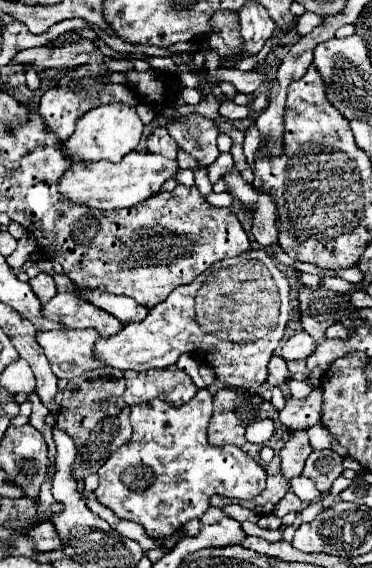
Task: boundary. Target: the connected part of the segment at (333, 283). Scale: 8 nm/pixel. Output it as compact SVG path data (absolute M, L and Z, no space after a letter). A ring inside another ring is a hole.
M335 276L335 278L323 278L321 282L323 282L325 286L331 286L331 290L337 290L337 292L343 292L343 294L345 294L345 292L351 292L351 294L353 294L353 292L355 292L351 282L347 282L347 280L343 280L343 278L337 278L337 276Z

